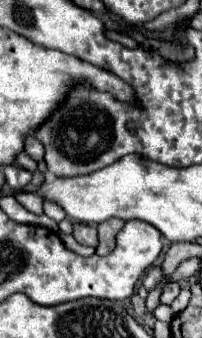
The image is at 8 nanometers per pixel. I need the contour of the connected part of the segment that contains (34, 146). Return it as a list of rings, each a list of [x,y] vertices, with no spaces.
[[[30,136],[26,138],[24,150],[26,150],[26,152],[28,152],[28,156],[30,156],[30,158],[34,158],[36,162],[40,162],[40,160],[42,160],[42,144],[40,144],[34,136],[32,136],[32,138],[30,138]]]

